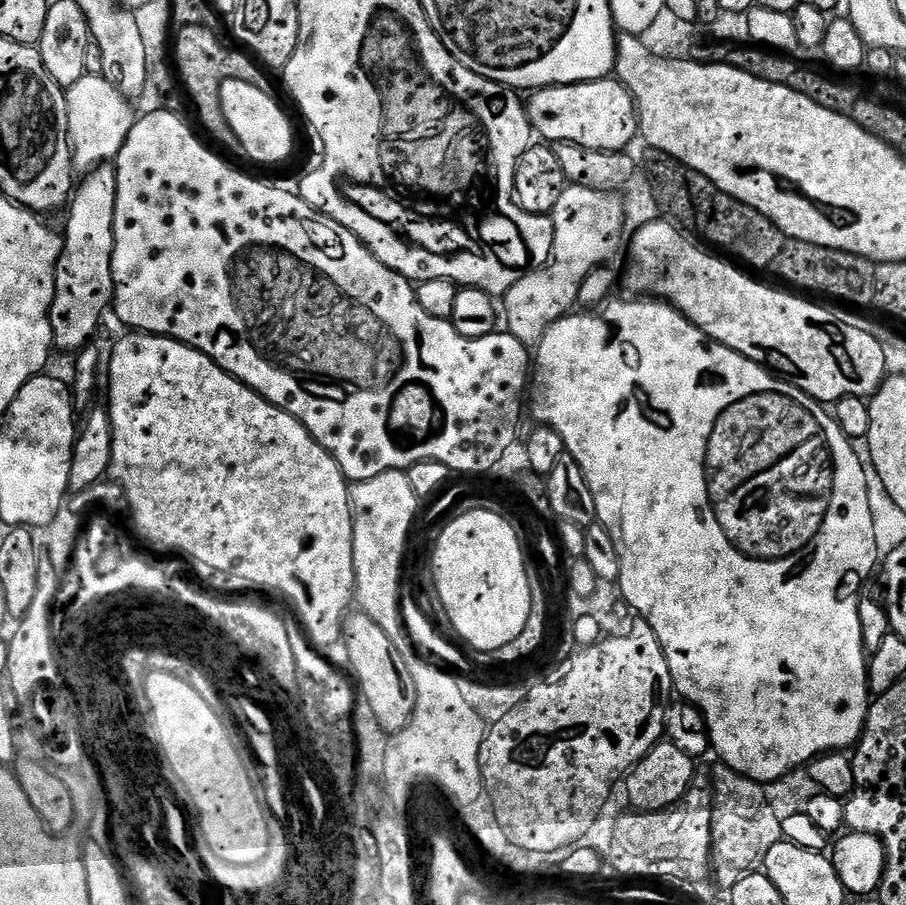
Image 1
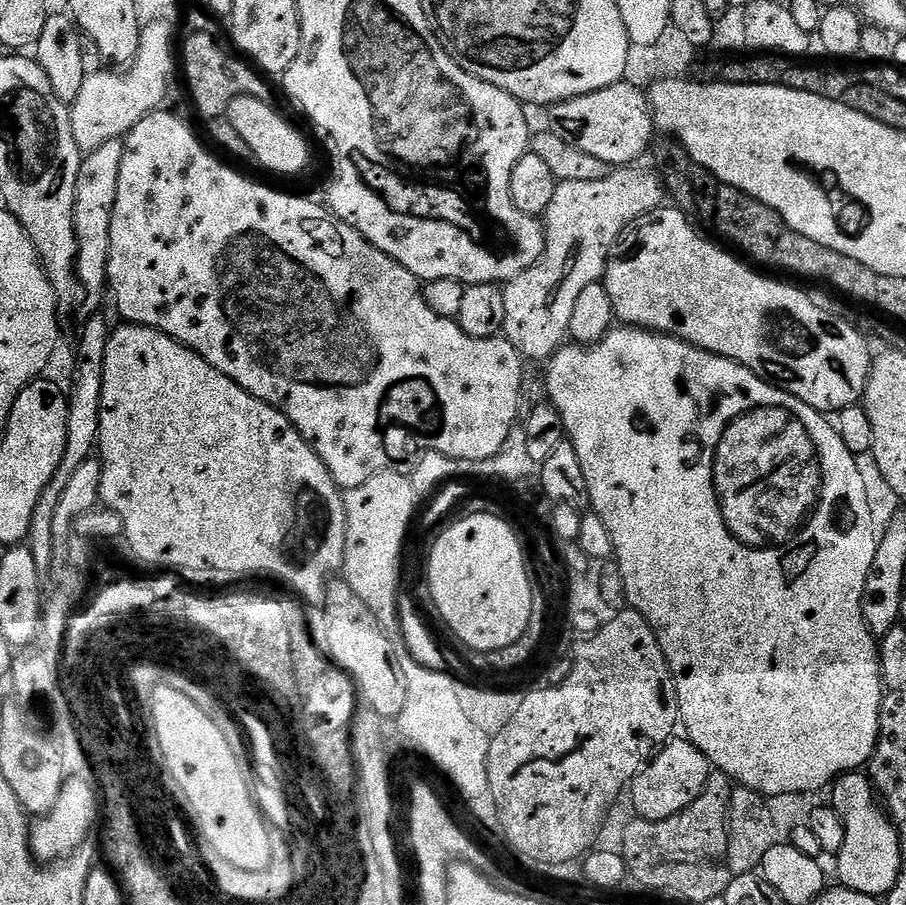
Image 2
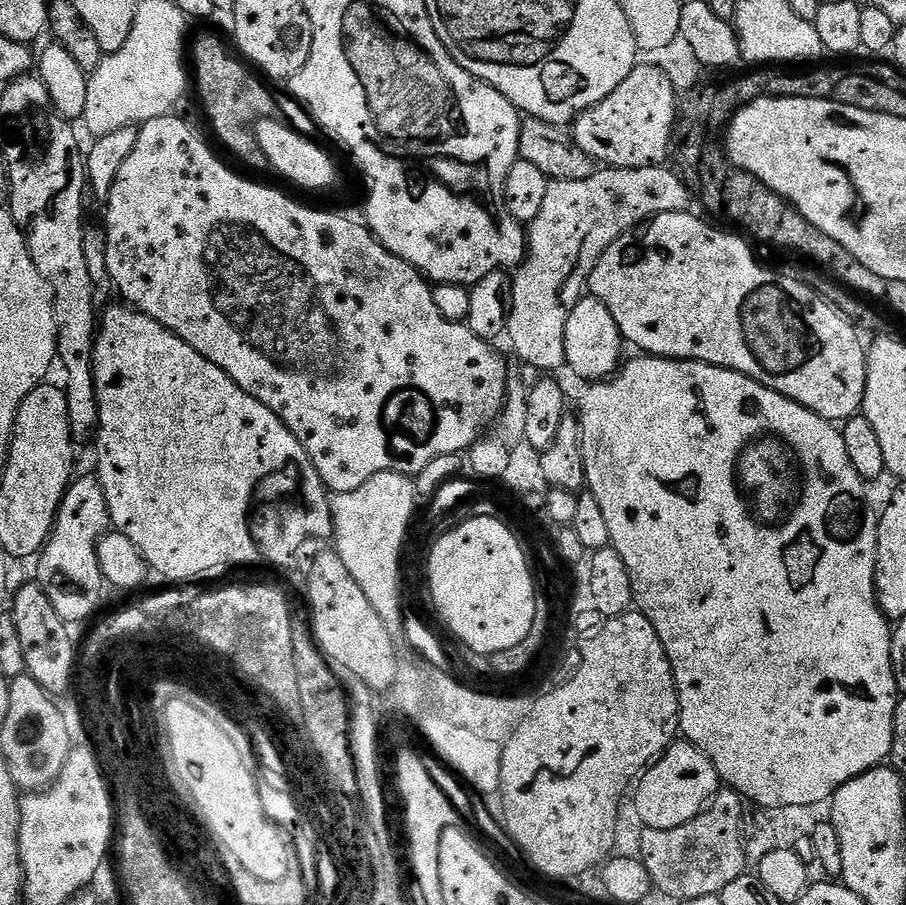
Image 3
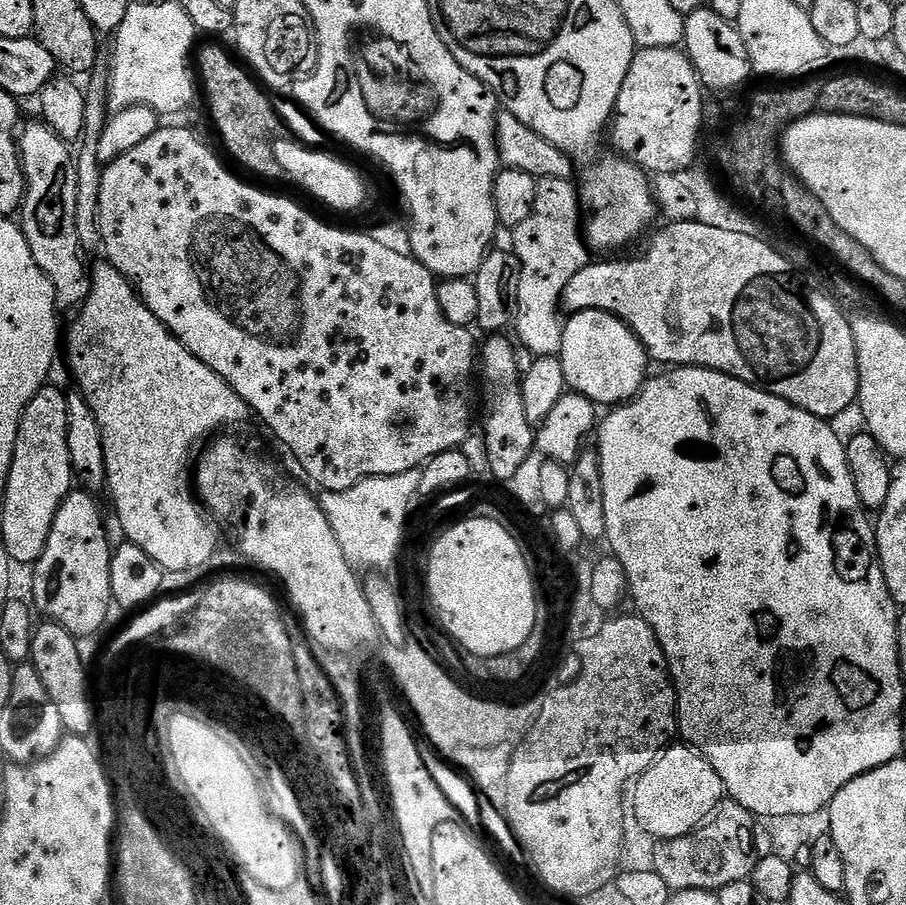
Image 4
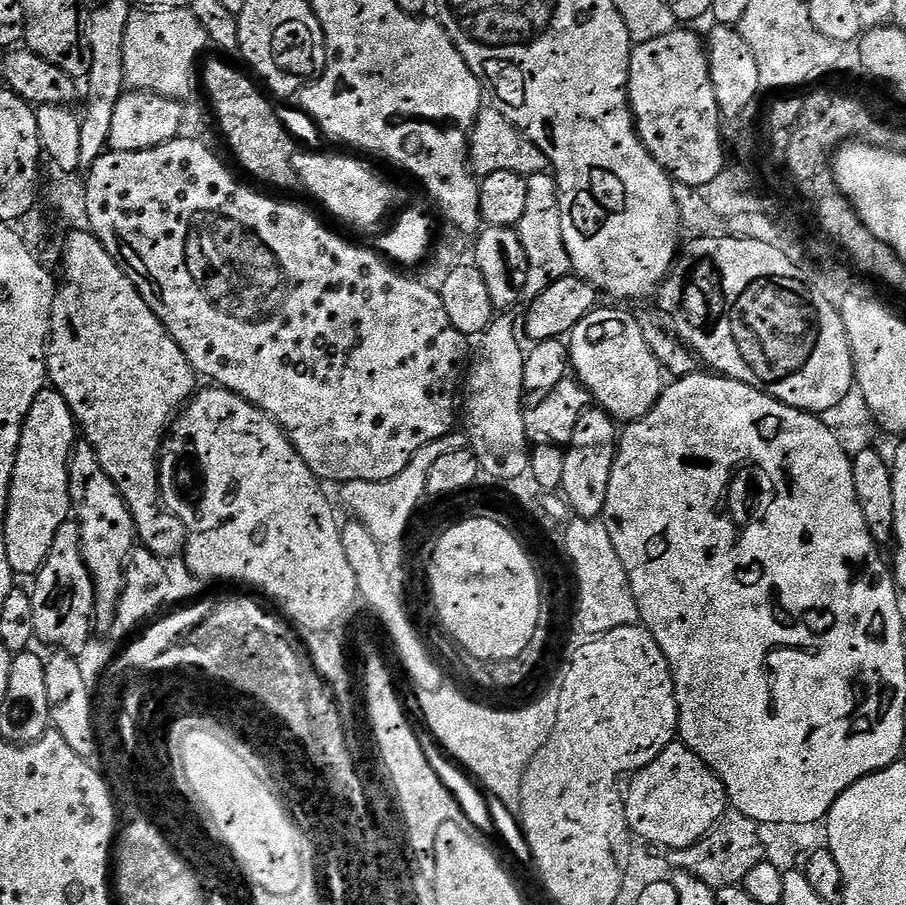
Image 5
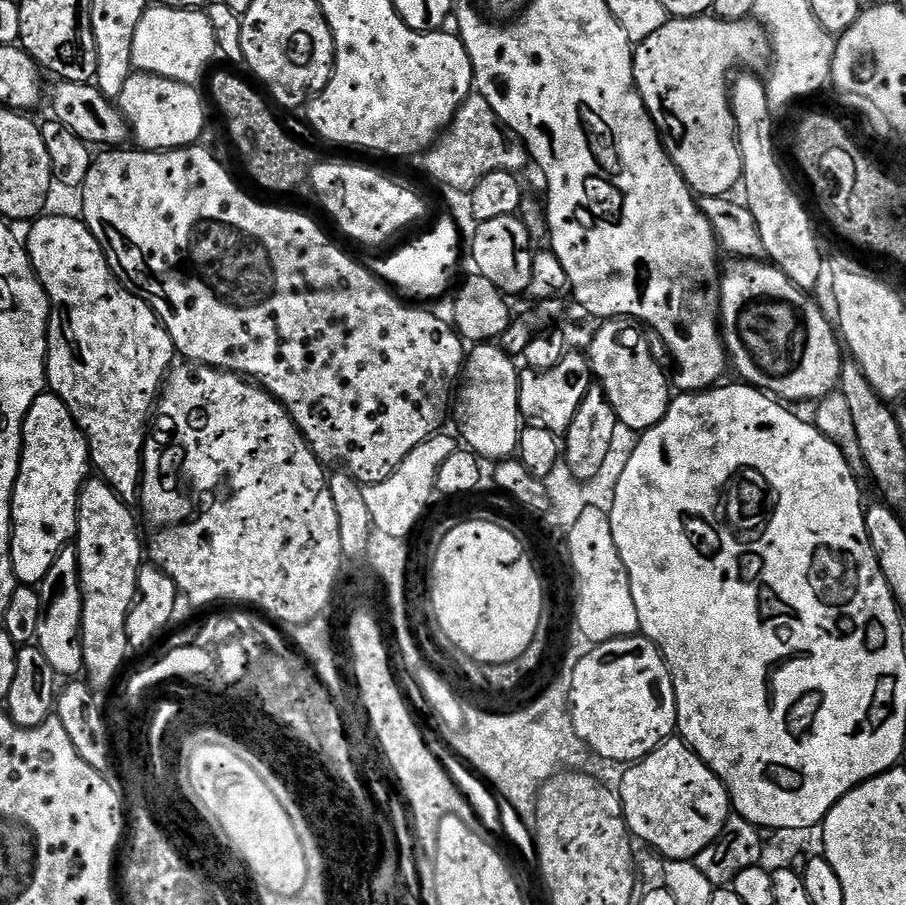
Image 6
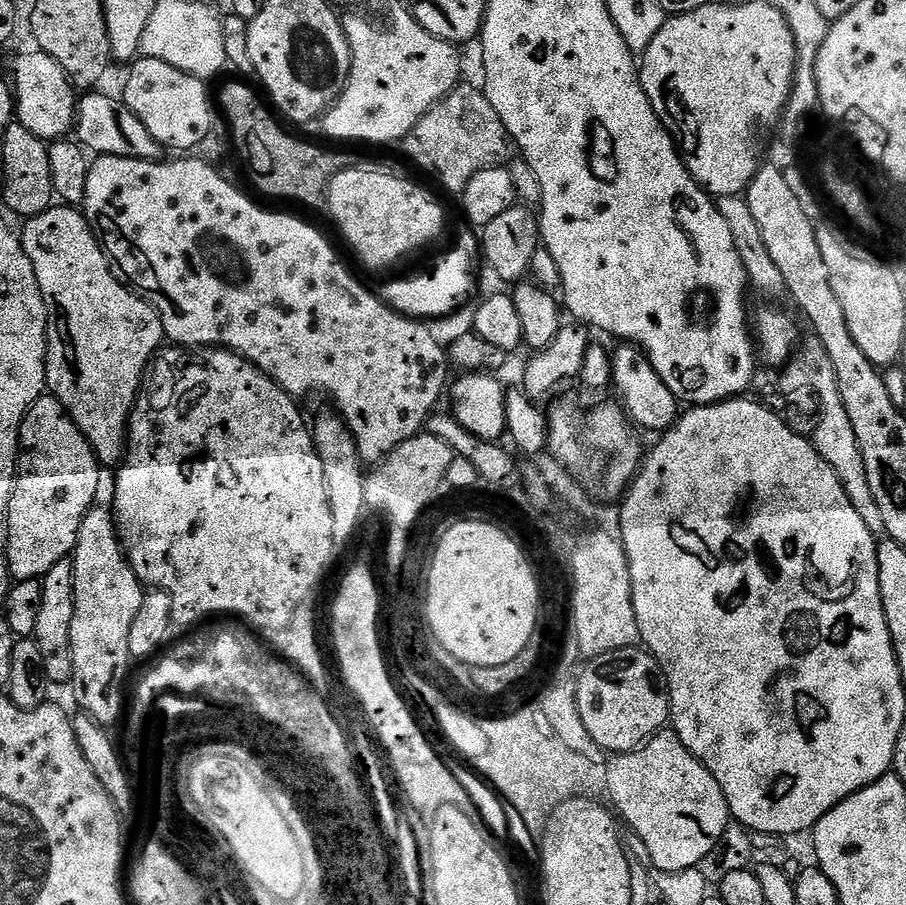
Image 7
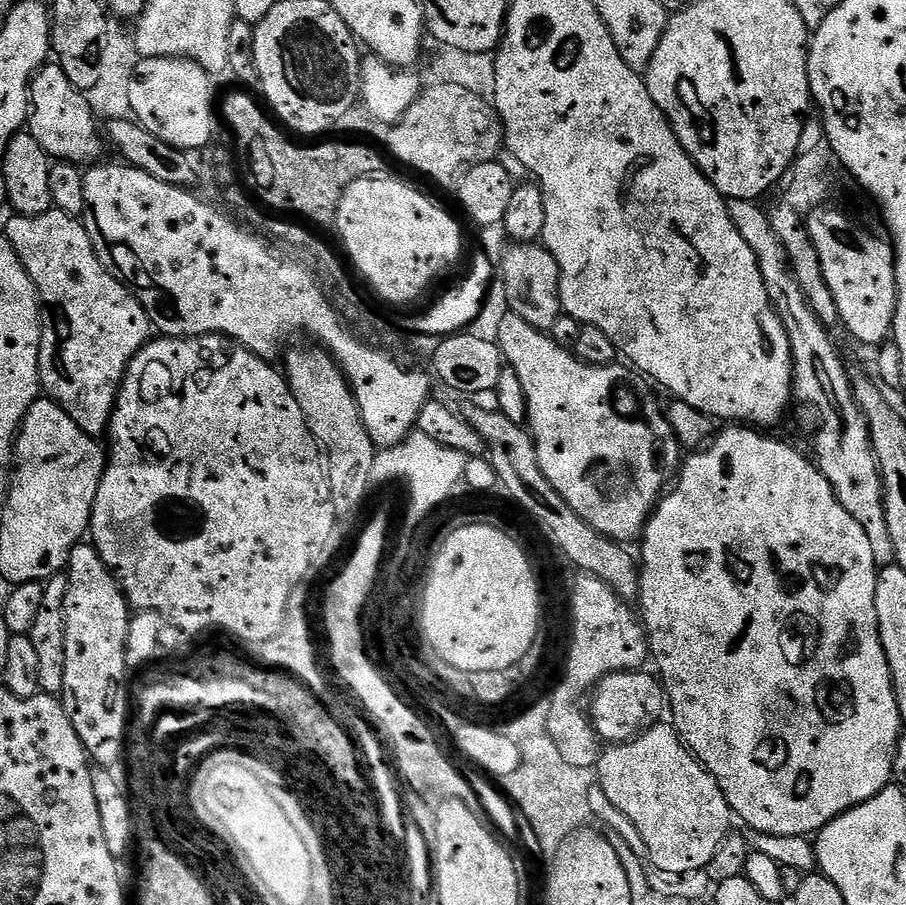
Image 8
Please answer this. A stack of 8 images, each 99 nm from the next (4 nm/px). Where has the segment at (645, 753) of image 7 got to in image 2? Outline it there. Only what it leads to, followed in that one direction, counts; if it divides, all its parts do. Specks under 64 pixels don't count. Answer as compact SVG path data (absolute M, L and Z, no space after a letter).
M687 738L669 740L645 763L630 785L637 817L642 820L674 818L674 814L686 810L690 802L700 797L713 771L712 764L702 750L695 748Z

